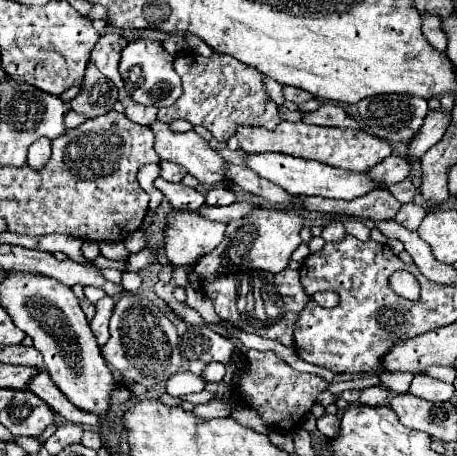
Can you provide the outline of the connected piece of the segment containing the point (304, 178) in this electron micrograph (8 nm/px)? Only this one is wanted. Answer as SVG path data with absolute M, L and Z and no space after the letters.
M284 153L244 155L242 161L256 175L280 185L292 195L322 195L322 197L334 197L334 199L356 199L378 187L378 183L374 183L366 173L346 173L346 171L338 171L336 167L326 167L318 161L298 159Z

